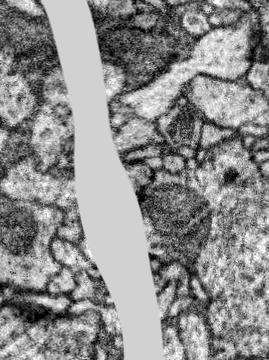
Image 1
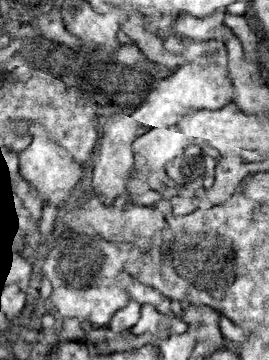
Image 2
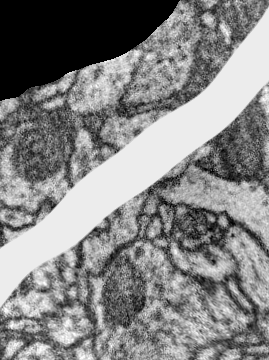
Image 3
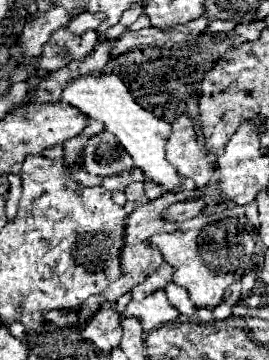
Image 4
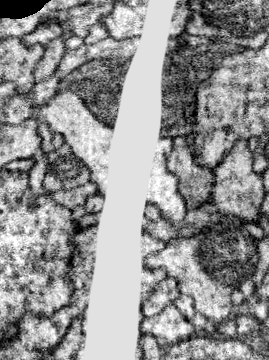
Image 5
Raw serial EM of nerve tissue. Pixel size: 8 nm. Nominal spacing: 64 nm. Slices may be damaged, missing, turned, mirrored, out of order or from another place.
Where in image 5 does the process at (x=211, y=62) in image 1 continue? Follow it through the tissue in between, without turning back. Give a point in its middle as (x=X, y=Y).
(x=102, y=150)

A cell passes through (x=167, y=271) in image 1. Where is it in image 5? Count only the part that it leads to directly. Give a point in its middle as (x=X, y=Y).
(x=74, y=354)

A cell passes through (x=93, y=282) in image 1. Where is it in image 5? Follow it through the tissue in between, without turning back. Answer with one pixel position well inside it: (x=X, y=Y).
(x=170, y=326)

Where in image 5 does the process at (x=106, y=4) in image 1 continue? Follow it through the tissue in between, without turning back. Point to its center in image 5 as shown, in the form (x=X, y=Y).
(x=138, y=13)

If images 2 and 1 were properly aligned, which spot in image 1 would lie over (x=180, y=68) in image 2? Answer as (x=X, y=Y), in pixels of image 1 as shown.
(x=198, y=38)

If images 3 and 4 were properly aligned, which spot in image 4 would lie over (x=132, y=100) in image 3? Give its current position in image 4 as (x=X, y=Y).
(x=215, y=136)

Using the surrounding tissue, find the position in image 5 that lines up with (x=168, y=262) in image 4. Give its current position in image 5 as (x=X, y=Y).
(x=172, y=275)

